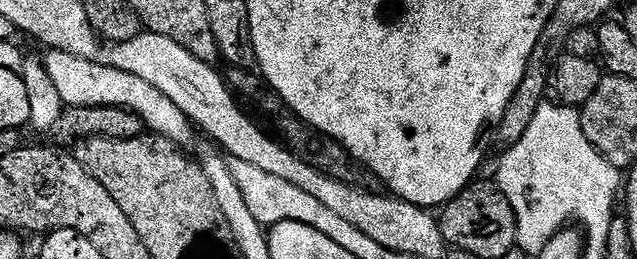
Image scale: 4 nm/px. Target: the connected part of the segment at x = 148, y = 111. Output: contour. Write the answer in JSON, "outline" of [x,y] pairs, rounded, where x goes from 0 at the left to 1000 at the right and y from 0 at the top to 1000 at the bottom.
{"outline":[[[74,193],[71,208],[74,290],[88,328],[104,413],[193,413],[220,448],[231,510],[254,521],[281,560],[292,560],[297,544],[301,510],[298,459],[283,421],[276,421],[276,405],[270,405],[270,390],[264,390],[264,375],[245,344],[245,328],[232,328],[232,313],[220,313],[220,297],[195,282],[195,266],[176,266],[113,205]]]}

